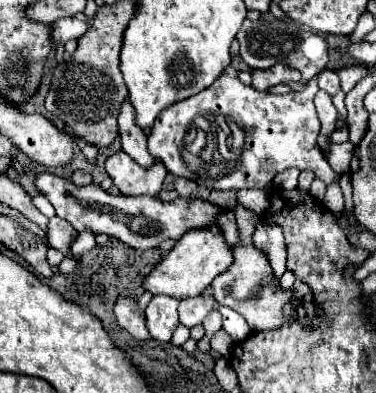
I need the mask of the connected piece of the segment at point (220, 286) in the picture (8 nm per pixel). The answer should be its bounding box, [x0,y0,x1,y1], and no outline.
[211,204,313,332]

